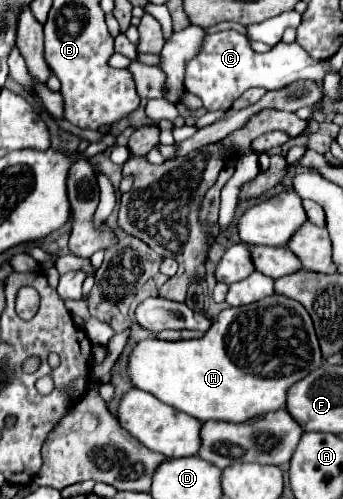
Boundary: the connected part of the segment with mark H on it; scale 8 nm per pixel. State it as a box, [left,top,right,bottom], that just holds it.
[128,294,322,422]

